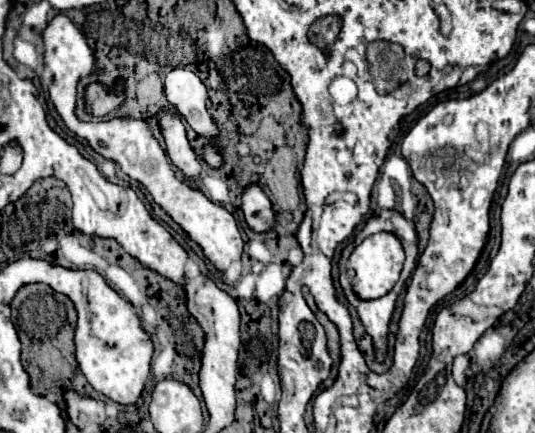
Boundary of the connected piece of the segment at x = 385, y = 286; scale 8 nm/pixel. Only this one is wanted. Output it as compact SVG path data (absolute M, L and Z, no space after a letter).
M376 233L368 239L364 239L352 253L350 265L356 271L356 277L352 279L354 291L358 293L360 299L378 299L386 295L398 281L400 271L404 263L404 251L400 241L392 233Z

